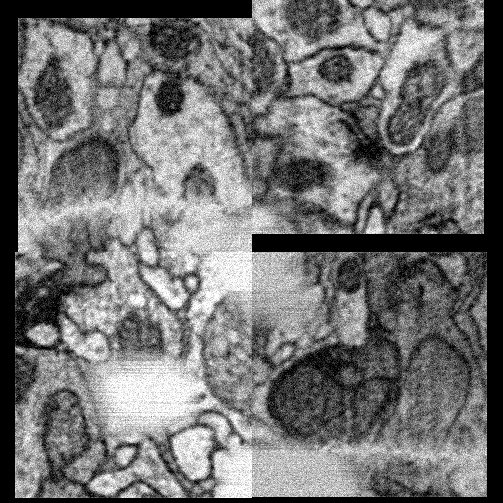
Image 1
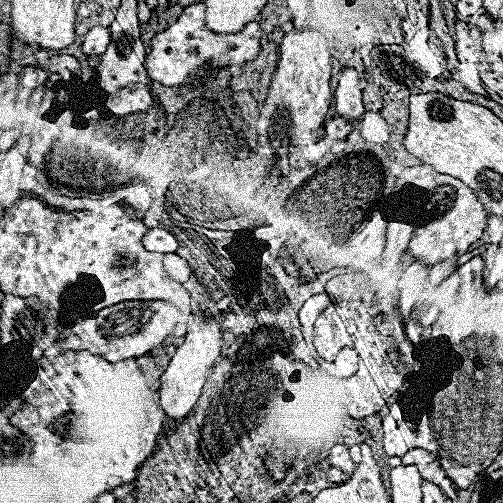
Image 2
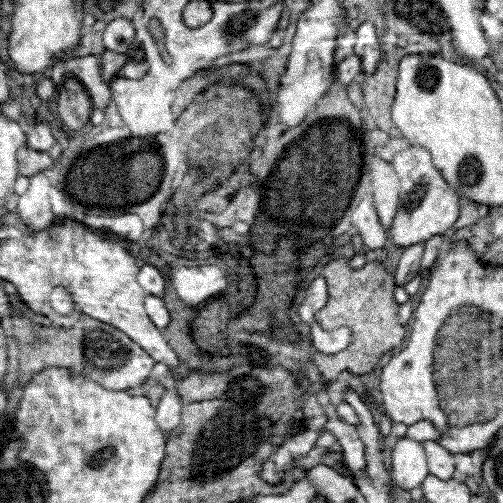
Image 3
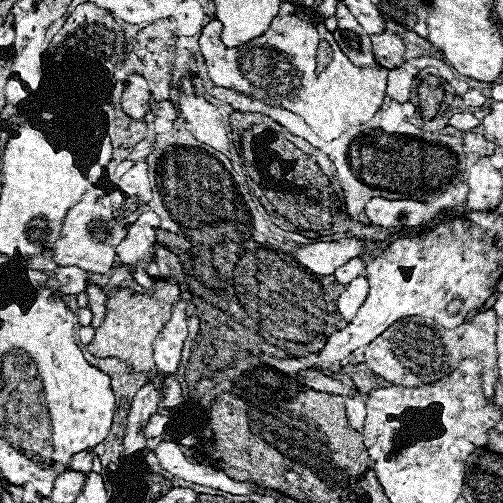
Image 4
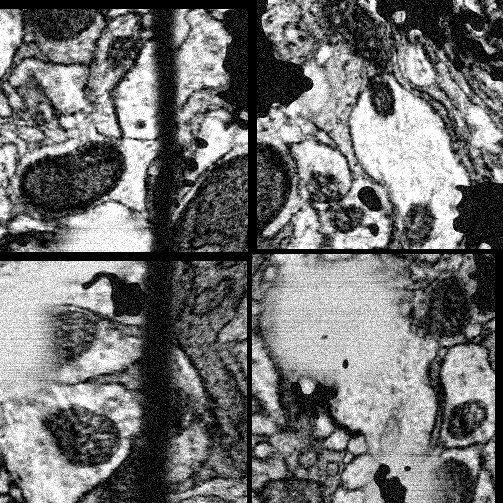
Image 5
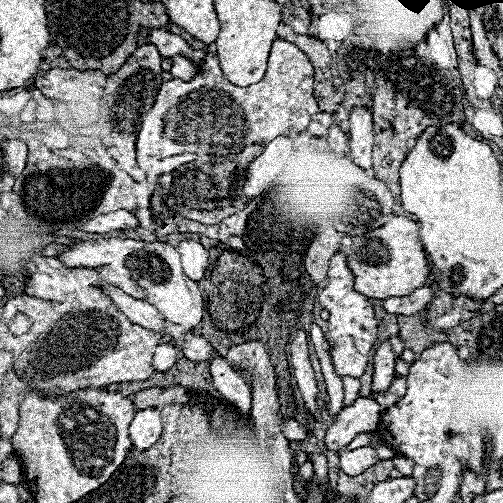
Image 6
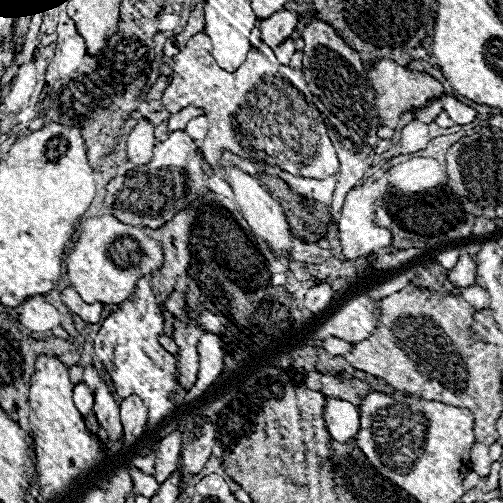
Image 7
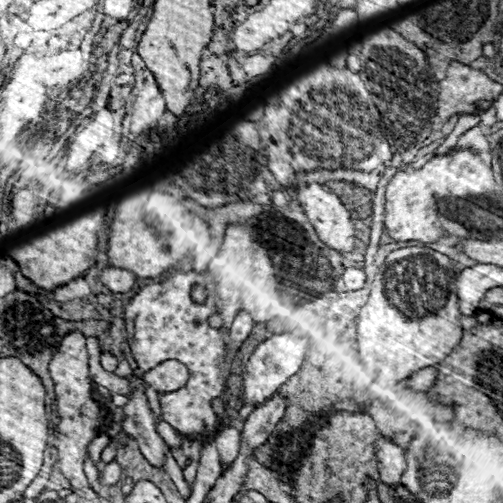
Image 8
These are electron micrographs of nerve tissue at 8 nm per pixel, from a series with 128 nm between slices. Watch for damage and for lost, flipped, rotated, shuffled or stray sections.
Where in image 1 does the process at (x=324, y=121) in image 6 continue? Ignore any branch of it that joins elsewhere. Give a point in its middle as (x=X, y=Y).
(x=109, y=96)

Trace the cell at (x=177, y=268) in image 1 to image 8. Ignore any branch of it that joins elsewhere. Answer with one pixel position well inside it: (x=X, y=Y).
(x=138, y=424)

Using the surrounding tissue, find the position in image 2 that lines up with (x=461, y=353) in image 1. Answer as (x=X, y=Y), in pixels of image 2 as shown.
(x=231, y=126)

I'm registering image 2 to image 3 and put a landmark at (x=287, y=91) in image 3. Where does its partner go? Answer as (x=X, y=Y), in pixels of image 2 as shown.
(x=258, y=148)

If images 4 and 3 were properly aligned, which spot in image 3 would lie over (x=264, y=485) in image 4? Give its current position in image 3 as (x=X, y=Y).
(x=254, y=498)

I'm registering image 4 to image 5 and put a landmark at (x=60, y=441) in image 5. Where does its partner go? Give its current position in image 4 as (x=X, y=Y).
(x=424, y=456)

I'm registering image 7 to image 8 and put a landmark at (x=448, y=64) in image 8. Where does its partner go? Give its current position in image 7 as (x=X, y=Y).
(x=386, y=66)

